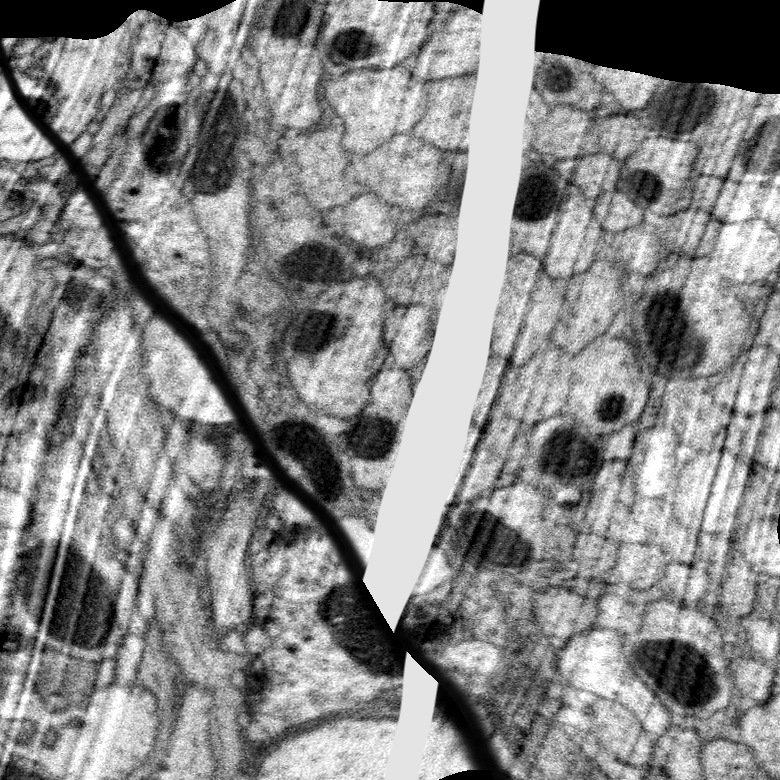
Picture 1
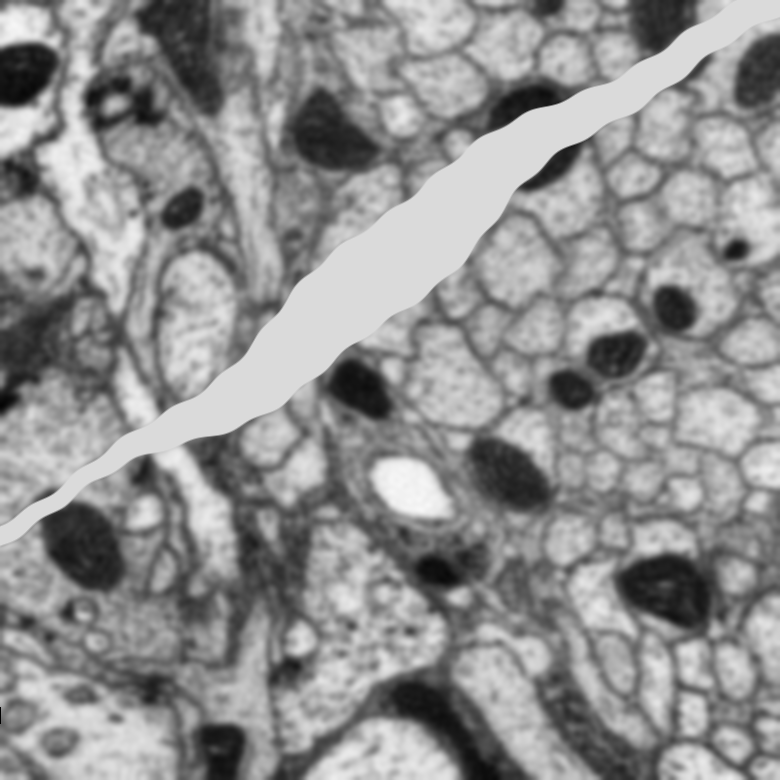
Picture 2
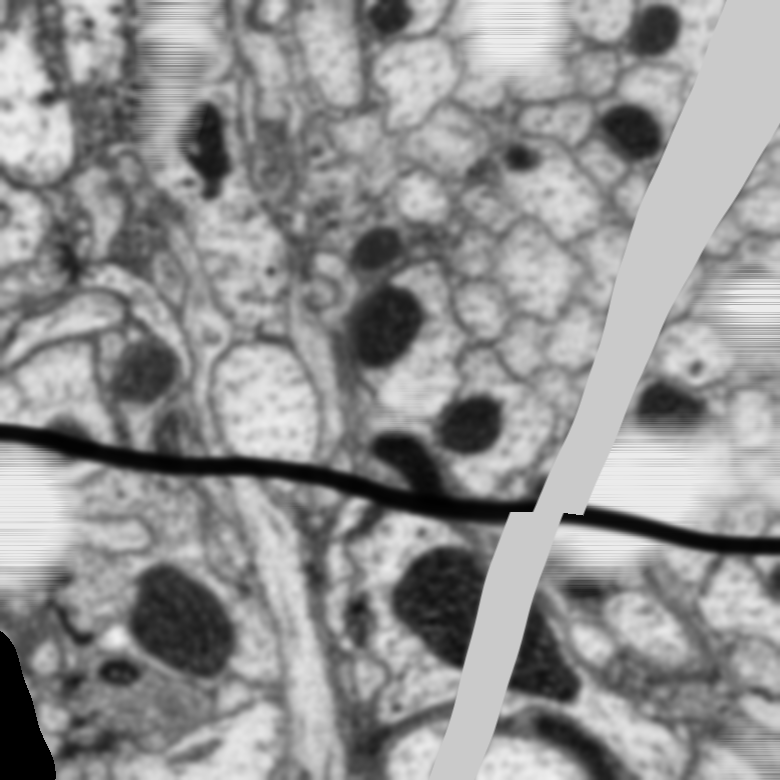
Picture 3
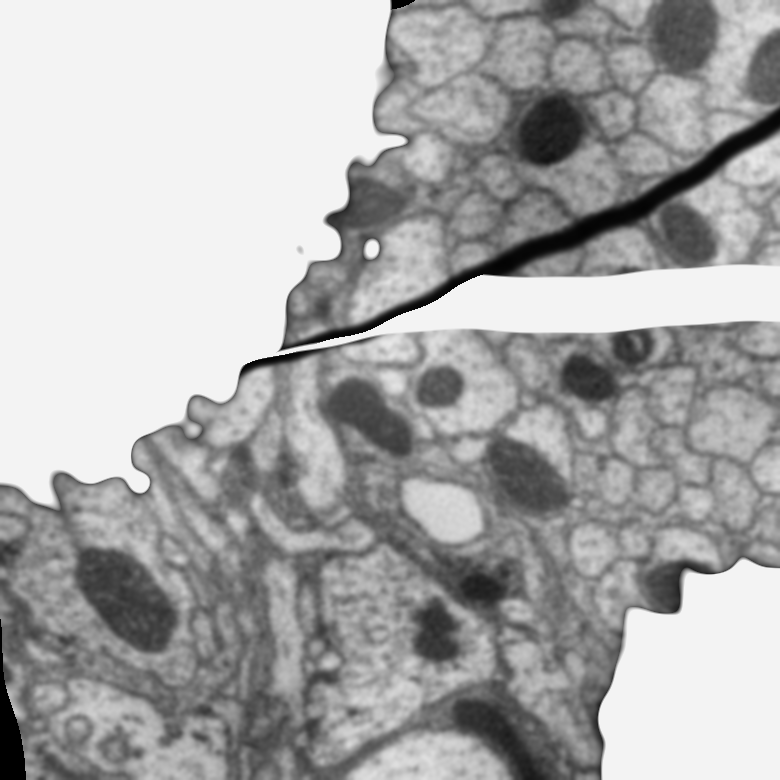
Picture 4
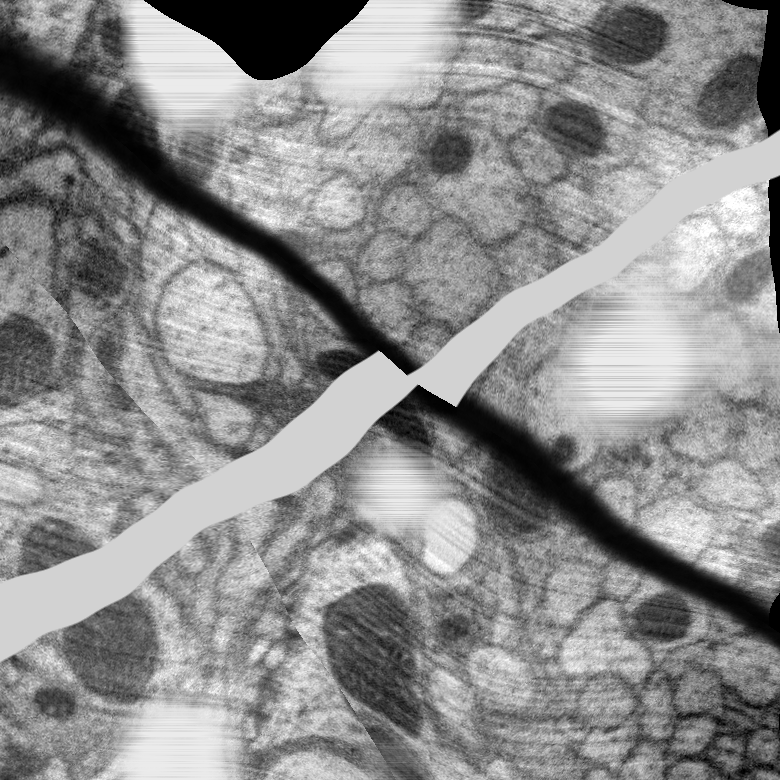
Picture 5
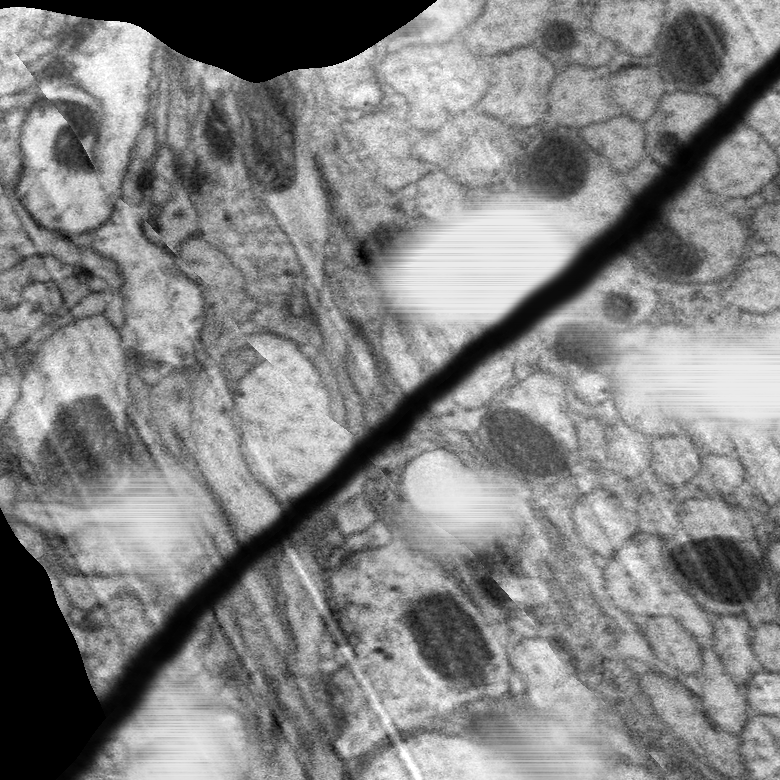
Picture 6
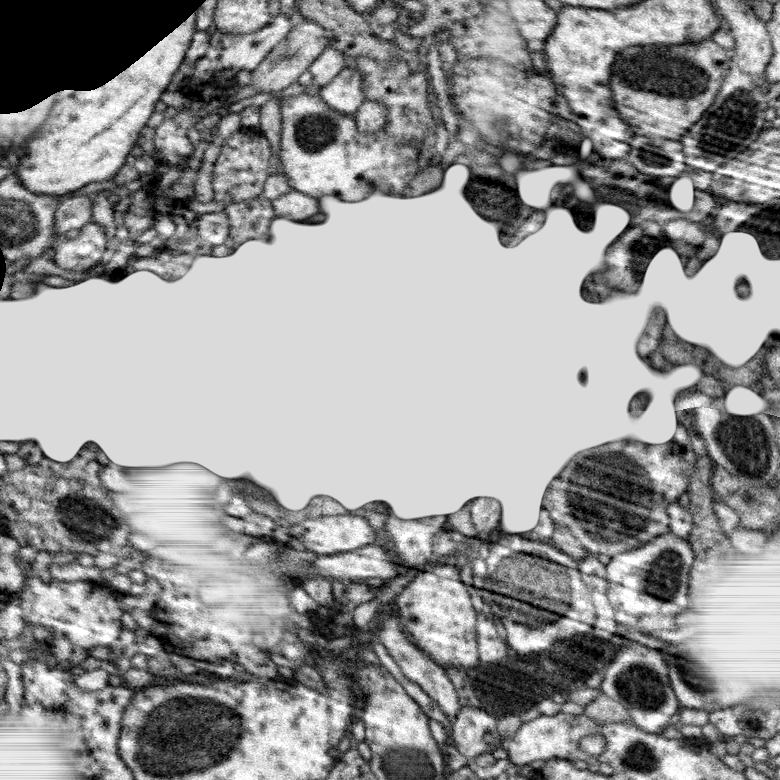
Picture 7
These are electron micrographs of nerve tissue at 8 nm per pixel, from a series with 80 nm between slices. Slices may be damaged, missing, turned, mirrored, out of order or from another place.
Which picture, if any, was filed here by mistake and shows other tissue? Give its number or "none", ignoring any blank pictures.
7

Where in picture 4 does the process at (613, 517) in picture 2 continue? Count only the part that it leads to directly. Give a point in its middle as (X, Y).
(636, 546)

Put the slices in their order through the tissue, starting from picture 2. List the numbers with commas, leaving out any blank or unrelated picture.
2, 4, 6, 1, 5, 3

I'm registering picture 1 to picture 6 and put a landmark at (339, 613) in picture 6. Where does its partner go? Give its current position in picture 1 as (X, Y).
(261, 599)

